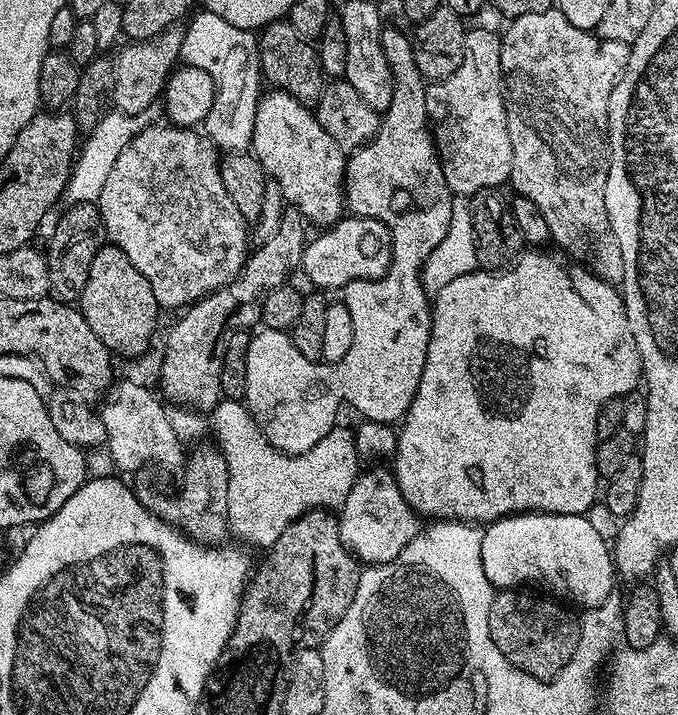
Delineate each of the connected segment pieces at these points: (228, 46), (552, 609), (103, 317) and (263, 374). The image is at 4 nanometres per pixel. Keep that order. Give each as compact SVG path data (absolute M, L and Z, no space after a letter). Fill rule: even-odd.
M208 9L189 19L184 31L181 59L206 70L215 84L215 101L202 121L205 135L232 154L245 153L252 144L254 118L262 89L259 43L255 33L234 26ZM191 21L191 22L190 22ZM224 147L224 148L223 148Z
M500 590L490 602L490 638L506 658L526 674L551 680L570 662L580 637L580 620L560 604L544 596L531 596L528 590Z
M103 246L90 265L78 307L88 319L88 325L102 338L102 342L113 353L124 356L140 356L148 348L152 335L156 332L156 319L162 309L154 298L150 282L126 258L126 254L115 246Z
M265 327L258 331L242 360L246 374L244 404L261 425L258 426L269 444L288 455L305 453L335 429L334 418L340 406L352 398L348 357L336 365L314 361L294 346L287 331Z

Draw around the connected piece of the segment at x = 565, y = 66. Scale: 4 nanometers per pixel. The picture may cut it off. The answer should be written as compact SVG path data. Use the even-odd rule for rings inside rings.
M558 10L547 12L535 12L534 14L522 14L511 21L512 24L505 32L502 32L502 64L506 69L504 76L504 105L506 106L506 122L510 130L510 146L514 150L514 162L512 163L511 187L516 187L515 191L519 195L530 198L534 202L536 210L546 218L546 226L550 226L552 235L551 243L557 244L564 253L575 263L583 264L588 271L593 272L598 278L602 278L608 284L619 285L624 279L624 267L622 266L622 246L612 233L610 218L606 214L606 178L608 177L608 111L610 110L610 94L614 94L614 86L620 81L620 76L624 72L624 67L628 61L629 45L622 42L610 42L602 40L595 31L587 32L578 30L578 26L573 26L566 22L566 18Z

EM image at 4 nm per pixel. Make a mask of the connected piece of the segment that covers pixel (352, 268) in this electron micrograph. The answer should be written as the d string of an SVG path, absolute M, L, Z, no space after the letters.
M345 215L336 224L325 227L321 236L316 236L304 245L304 257L299 267L304 268L304 276L320 290L343 289L355 280L377 280L385 276L392 263L392 242L390 232L378 220L369 216Z

